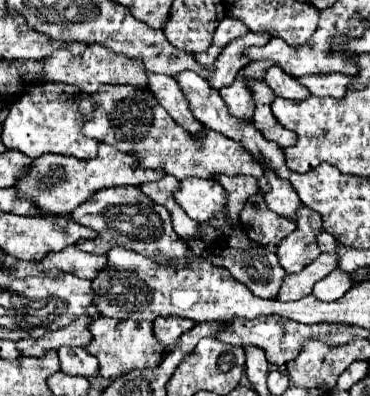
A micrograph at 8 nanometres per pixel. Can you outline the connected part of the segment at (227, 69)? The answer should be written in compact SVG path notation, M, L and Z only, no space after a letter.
M247 33L245 37L239 37L235 39L233 43L229 43L221 55L215 59L213 63L213 71L209 75L209 85L213 89L221 89L221 87L227 87L235 81L237 73L249 63L249 59L245 59L241 55L241 51L249 45L259 45L259 43L267 43L269 41L269 35L253 35L253 33Z

